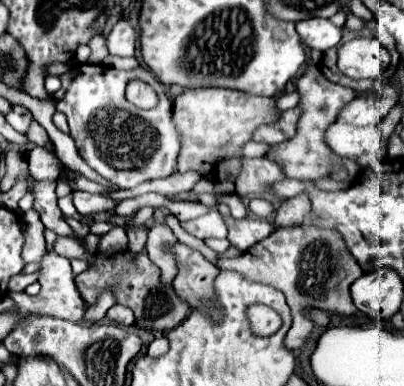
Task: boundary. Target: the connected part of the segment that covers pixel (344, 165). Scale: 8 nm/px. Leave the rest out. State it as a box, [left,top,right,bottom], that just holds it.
[267,69,361,181]

